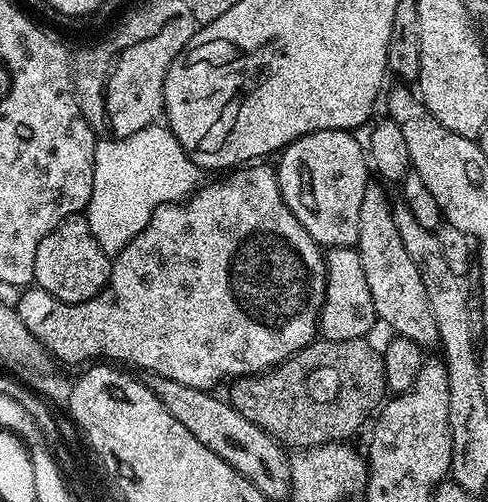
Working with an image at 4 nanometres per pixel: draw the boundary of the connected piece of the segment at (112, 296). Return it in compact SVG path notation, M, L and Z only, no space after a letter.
M251 164L246 168L236 169L230 176L224 177L227 178L224 180L224 182L211 182L207 187L204 185L202 189L192 194L191 197L186 199L186 201L184 201L182 204L172 204L170 206L159 207L157 213L154 214L149 220L149 224L146 226L146 228L144 228L140 234L135 236L121 253L114 255L113 261L111 263L111 275L107 281L107 287L97 296L93 296L84 302L73 302L68 304L62 302L61 300L57 300L52 294L45 292L44 290L38 288L24 289L22 293L20 293L23 295L21 295L19 298L19 304L17 303L19 319L25 324L25 328L28 330L28 332L30 332L30 334L33 335L33 337L37 339L40 344L43 345L44 350L47 351L48 355L50 355L54 361L56 358L56 360L59 362L83 362L82 364L87 364L92 360L102 359L99 357L104 354L104 356L107 357L104 359L110 360L112 363L127 364L123 362L132 362L132 364L136 366L136 368L134 367L136 371L160 374L169 380L177 380L177 384L189 384L189 388L197 388L198 390L210 391L212 388L215 388L211 386L217 385L222 378L234 380L241 377L263 374L272 367L281 365L283 361L289 357L293 357L296 352L305 348L316 337L319 328L319 314L323 311L323 301L327 295L327 259L319 243L313 240L313 236L309 236L309 232L305 232L305 228L301 226L301 220L297 220L297 216L293 216L293 212L285 204L285 200L281 196L278 173L276 173L272 167L270 170L269 167L263 165L267 164Z

